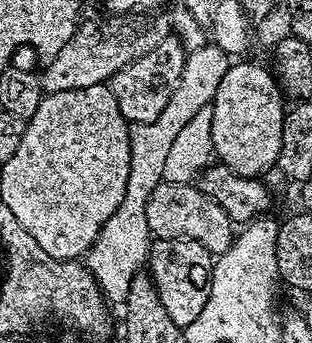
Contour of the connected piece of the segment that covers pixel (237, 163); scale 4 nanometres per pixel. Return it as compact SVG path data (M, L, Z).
M243 61L229 66L214 95L211 141L213 154L220 162L243 177L255 179L277 166L287 107L281 104L283 92L268 66L239 62Z

